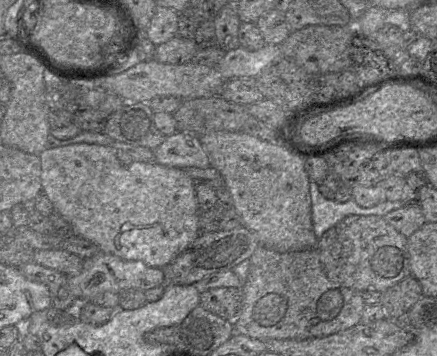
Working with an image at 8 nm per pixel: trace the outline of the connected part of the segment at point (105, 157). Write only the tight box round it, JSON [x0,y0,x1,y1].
[39,143,200,268]

